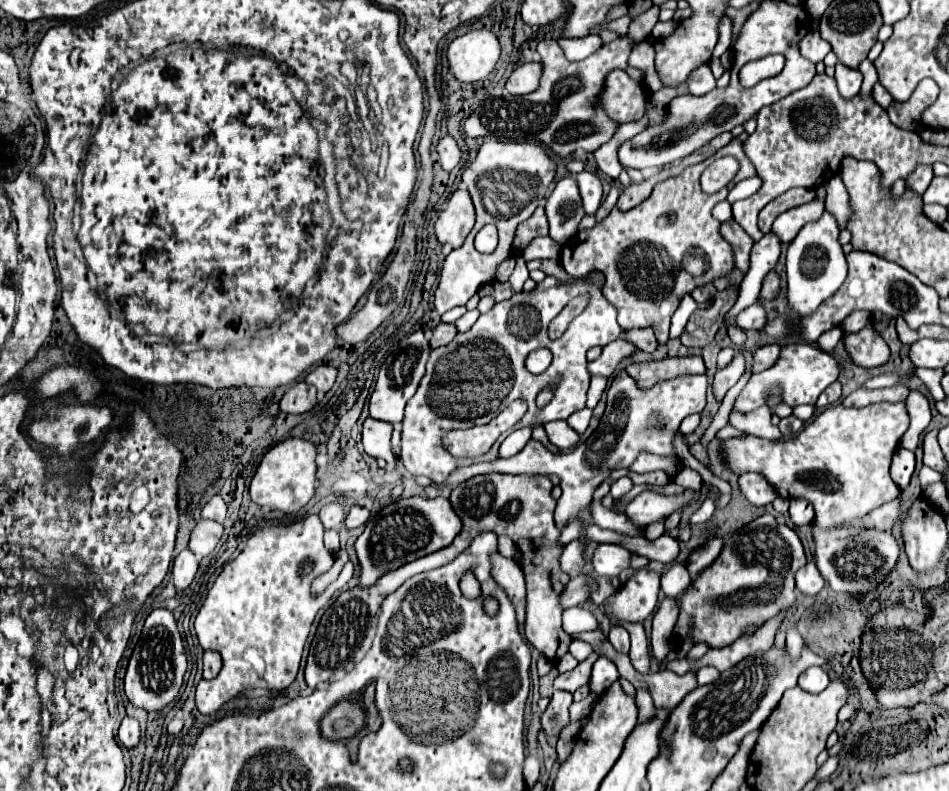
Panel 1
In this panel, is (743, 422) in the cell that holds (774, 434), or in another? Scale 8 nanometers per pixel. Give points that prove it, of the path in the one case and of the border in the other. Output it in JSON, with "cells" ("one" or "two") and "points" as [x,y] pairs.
{"cells":"one","points":[[758,423]]}

